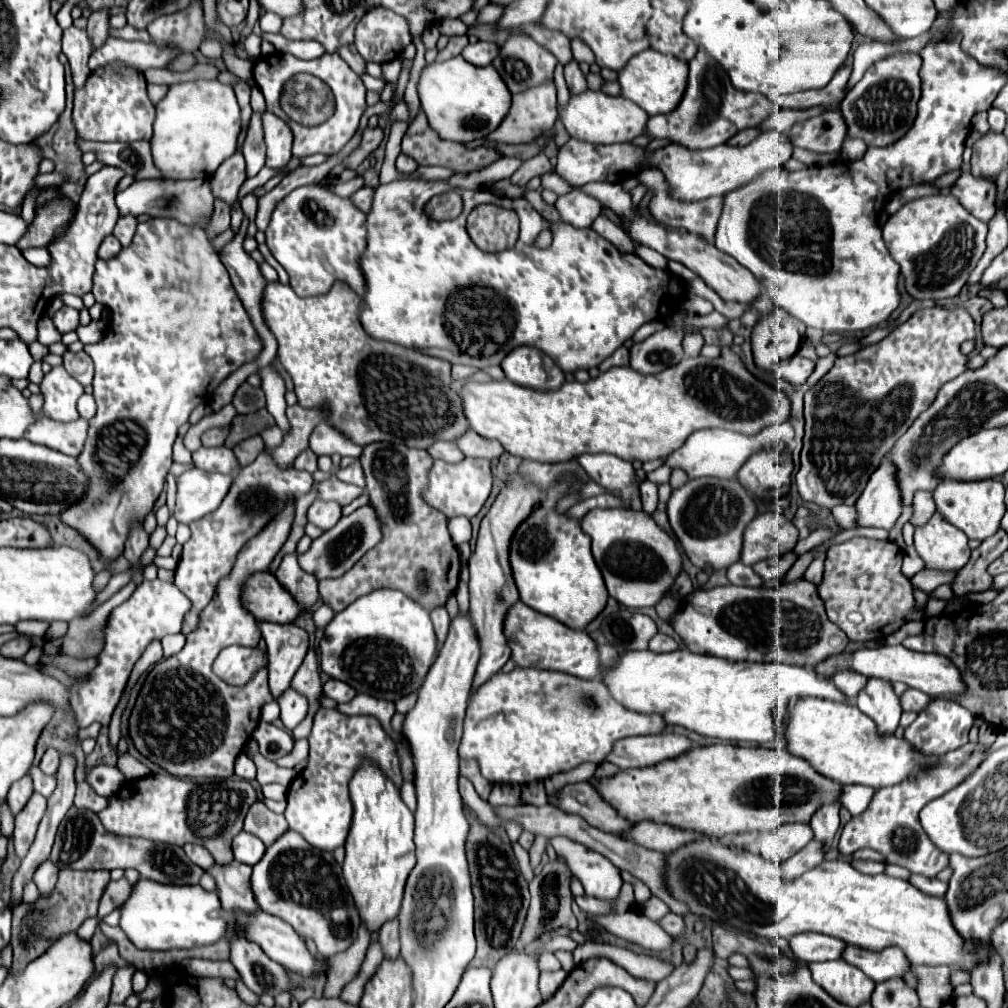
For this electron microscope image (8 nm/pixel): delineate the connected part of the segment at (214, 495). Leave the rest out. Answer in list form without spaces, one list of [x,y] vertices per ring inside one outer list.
[[[198,468],[186,470],[178,478],[174,510],[176,520],[190,524],[190,520],[198,520],[214,512],[222,504],[226,492],[230,490],[232,480],[234,474],[212,474]]]

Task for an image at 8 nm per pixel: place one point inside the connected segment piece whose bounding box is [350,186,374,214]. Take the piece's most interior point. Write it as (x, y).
(361, 199)

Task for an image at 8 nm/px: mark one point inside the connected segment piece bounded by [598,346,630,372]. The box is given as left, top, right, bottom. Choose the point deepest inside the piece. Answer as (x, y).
(621, 357)

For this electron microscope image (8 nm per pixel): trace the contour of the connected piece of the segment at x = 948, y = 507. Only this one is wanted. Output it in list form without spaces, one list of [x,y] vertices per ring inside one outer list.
[[[948,480],[946,484],[938,484],[938,488],[934,490],[934,500],[936,500],[936,508],[944,512],[950,524],[964,530],[968,538],[980,542],[994,536],[1000,530],[1000,520],[1006,512],[1004,486],[998,480],[978,480],[966,484],[950,484]]]

